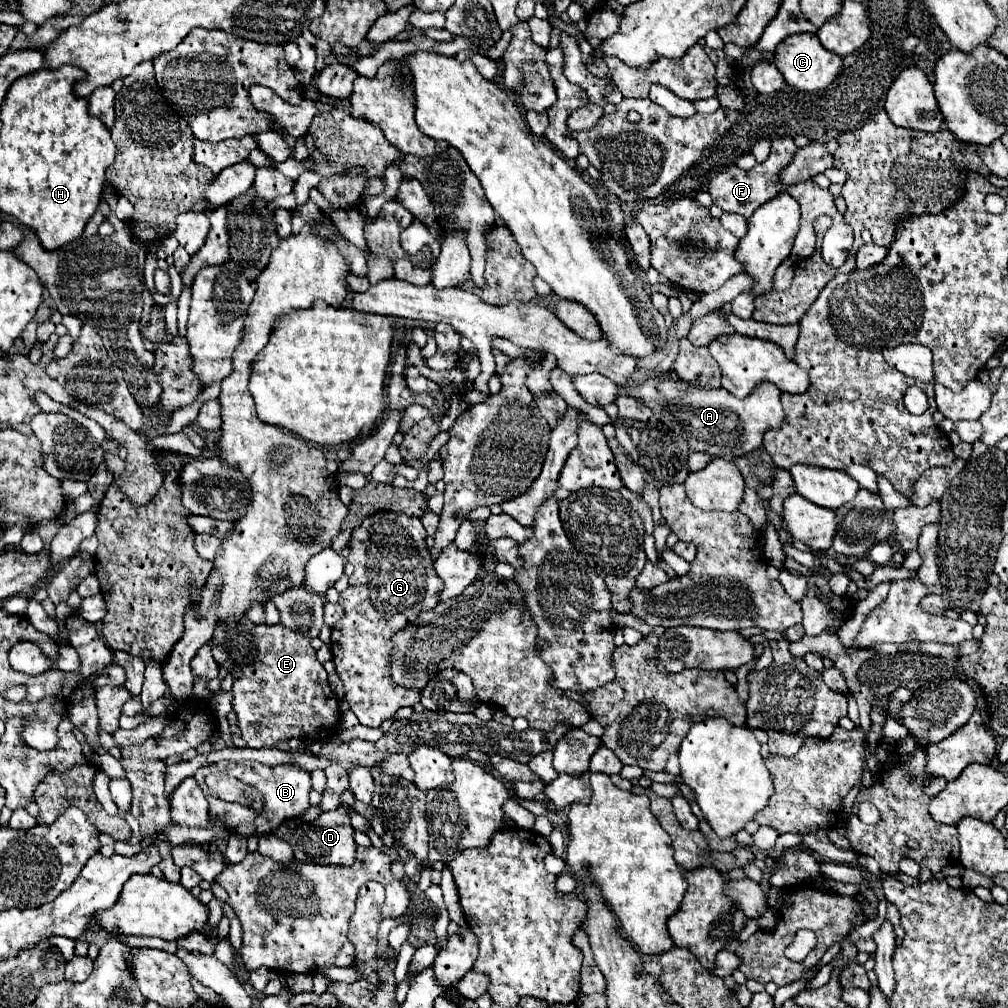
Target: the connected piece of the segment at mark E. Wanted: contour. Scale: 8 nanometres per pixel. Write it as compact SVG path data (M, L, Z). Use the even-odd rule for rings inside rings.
M248 617L232 621L228 629L216 625L212 635L212 655L220 667L234 675L232 709L248 747L270 747L292 737L302 741L336 737L340 705L310 641L310 637L292 631L282 623L256 625Z

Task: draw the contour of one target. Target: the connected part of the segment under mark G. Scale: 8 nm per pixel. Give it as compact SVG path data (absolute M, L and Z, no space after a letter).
M376 513L366 517L360 527L354 527L348 541L348 561L354 565L354 573L348 589L338 599L344 615L332 627L330 651L336 673L344 683L350 711L366 727L380 727L400 707L420 703L416 689L404 689L392 683L388 661L392 651L390 637L408 627L422 609L432 609L442 591L442 581L434 571L424 539L426 533L420 519Z

